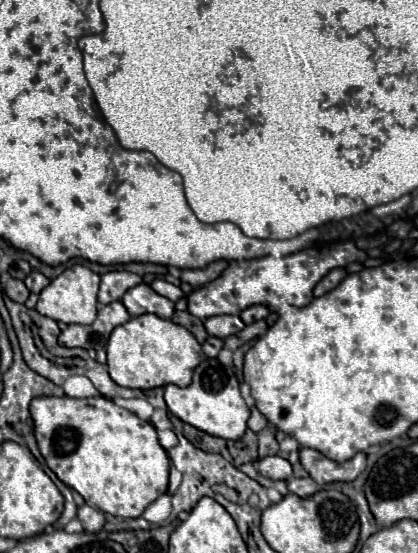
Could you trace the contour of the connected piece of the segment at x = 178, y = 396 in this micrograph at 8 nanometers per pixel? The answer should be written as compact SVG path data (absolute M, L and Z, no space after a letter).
M204 358L200 366L194 370L194 378L190 386L178 388L174 384L168 384L164 388L164 400L168 404L168 410L176 418L212 436L218 436L224 440L240 440L246 432L250 410L240 394L238 378L234 370L226 368L218 358Z

